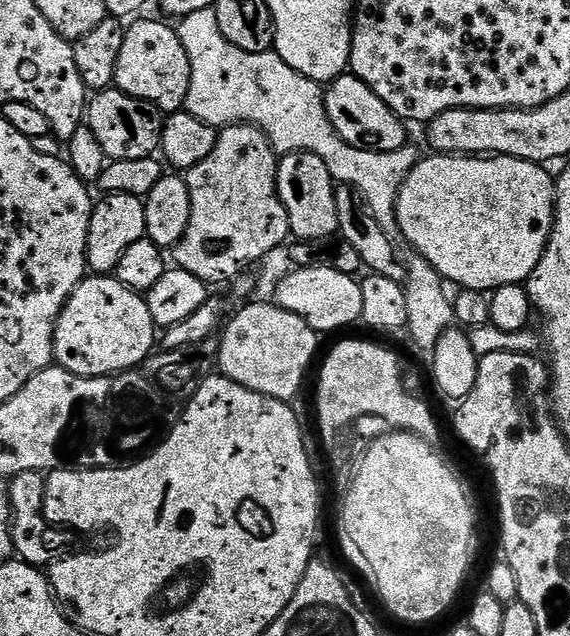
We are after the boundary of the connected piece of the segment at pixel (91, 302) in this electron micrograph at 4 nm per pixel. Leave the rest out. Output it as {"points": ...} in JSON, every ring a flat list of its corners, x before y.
{"points":[[90,275,75,287,74,293,62,308,54,328,54,361,69,373,81,377,108,377,125,373,141,366,151,356,156,345,156,326,152,311,148,311,145,296,134,289,124,287,113,275]]}

